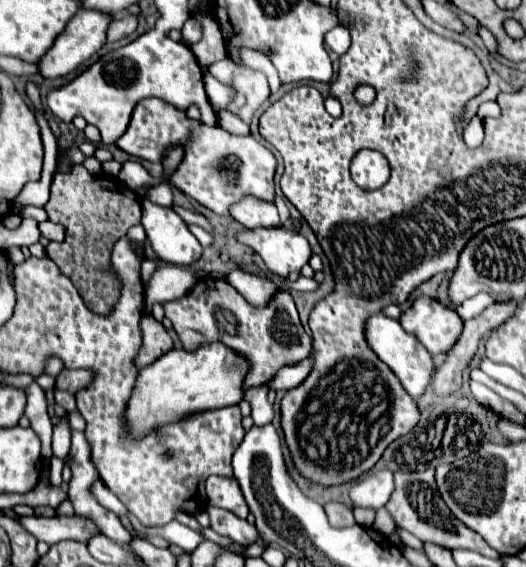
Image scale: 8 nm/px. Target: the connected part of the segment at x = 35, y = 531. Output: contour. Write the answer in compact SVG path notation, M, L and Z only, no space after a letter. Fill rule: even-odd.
M19 517L17 519L25 531L29 531L37 541L45 541L47 545L55 545L63 539L75 539L87 543L91 533L99 533L97 525L85 517Z

